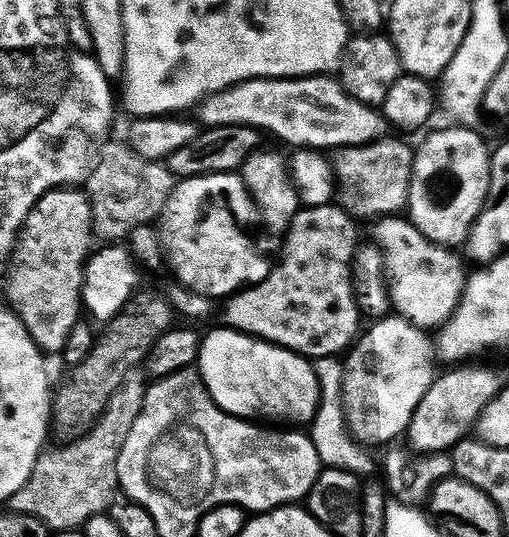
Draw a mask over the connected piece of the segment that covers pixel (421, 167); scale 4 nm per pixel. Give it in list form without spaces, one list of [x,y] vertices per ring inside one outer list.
[[[470,125],[454,126],[458,127],[442,127],[422,144],[417,144],[406,202],[414,228],[433,243],[451,249],[465,244],[470,226],[488,202],[492,154],[491,148],[486,148],[485,141]]]

